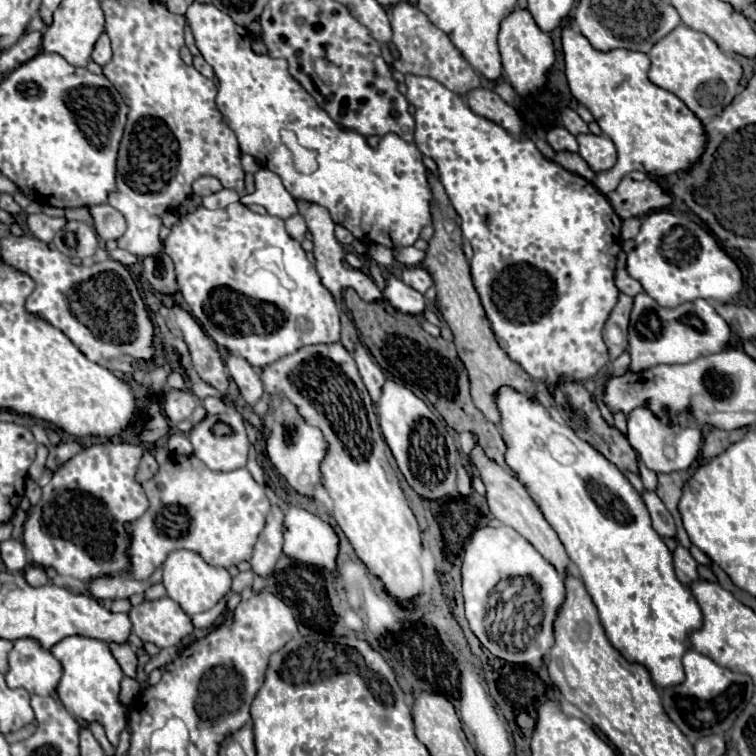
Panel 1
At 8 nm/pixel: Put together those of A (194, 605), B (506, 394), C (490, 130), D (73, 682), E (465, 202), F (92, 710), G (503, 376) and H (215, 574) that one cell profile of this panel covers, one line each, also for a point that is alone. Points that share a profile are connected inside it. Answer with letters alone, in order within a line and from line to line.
A H
B
C E
D F
G

